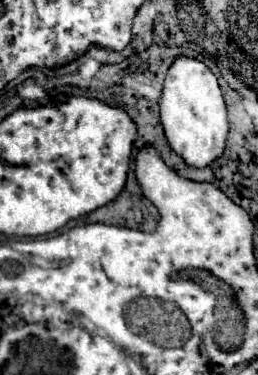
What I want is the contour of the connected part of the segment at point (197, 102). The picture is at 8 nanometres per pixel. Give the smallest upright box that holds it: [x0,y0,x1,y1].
[161,56,229,168]

